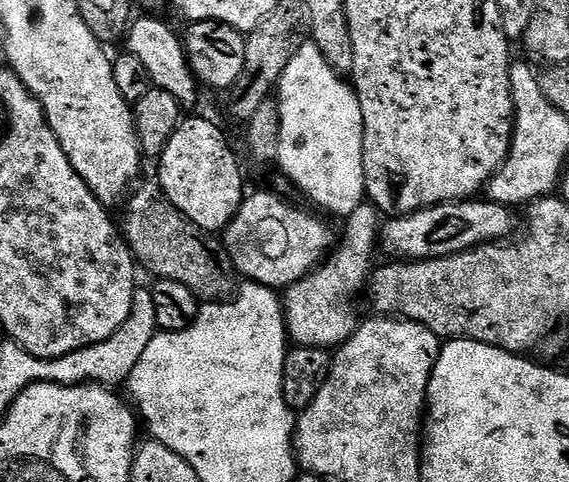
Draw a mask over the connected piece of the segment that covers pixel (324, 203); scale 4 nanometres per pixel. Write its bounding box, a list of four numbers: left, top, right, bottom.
[276,43,367,215]

